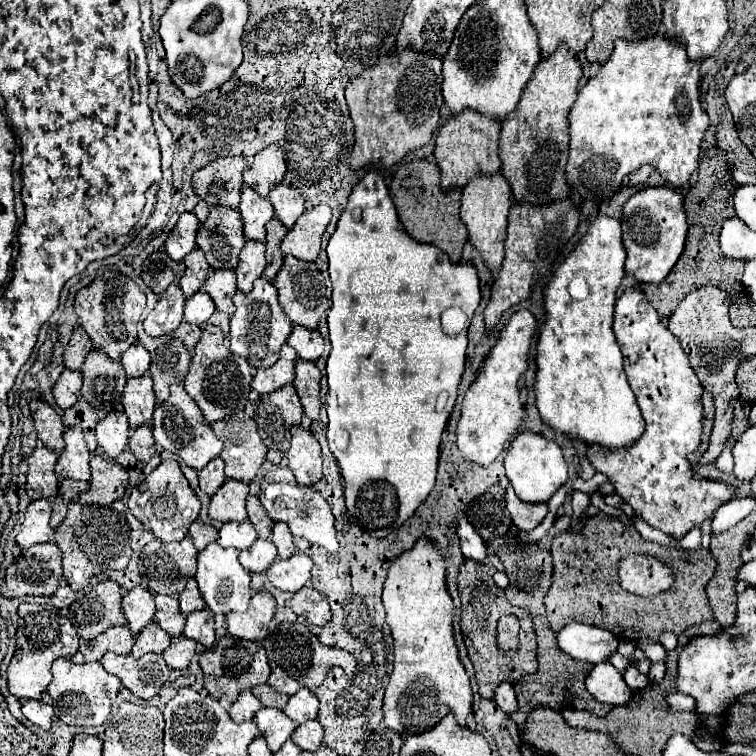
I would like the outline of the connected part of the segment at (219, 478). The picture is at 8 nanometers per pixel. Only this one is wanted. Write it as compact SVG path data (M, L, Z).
M220 456L214 458L214 460L210 460L198 472L198 480L200 480L200 490L212 496L222 486L222 482L226 480L226 476L224 476L224 460Z

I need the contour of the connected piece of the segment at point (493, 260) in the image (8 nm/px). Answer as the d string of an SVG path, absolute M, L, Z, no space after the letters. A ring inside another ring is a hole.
M502 174L496 176L476 176L462 190L460 220L466 224L470 244L478 250L490 272L498 272L504 258L504 238L506 238L506 218L512 206L512 192Z

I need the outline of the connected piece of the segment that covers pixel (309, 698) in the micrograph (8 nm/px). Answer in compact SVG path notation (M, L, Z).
M302 688L294 696L290 696L284 714L296 724L312 720L318 714L318 698L308 688Z

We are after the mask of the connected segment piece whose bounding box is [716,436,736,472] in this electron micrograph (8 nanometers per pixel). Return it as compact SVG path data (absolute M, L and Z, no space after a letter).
M730 436L726 448L722 450L722 454L720 454L718 460L716 460L716 466L718 466L718 470L722 470L722 472L732 472L732 468L734 468L734 460L732 460L732 446L734 446L734 442L736 442L736 440Z

